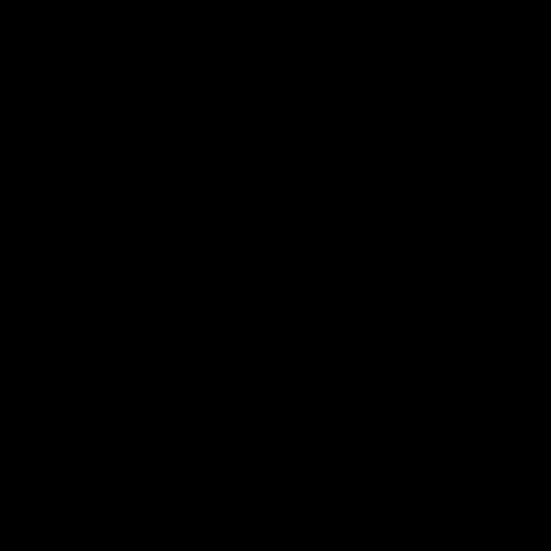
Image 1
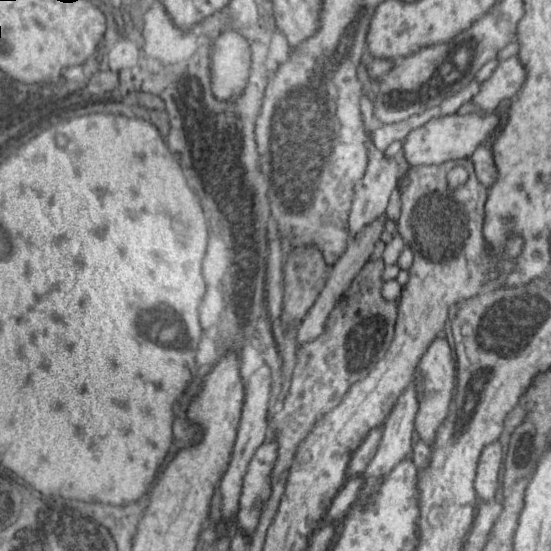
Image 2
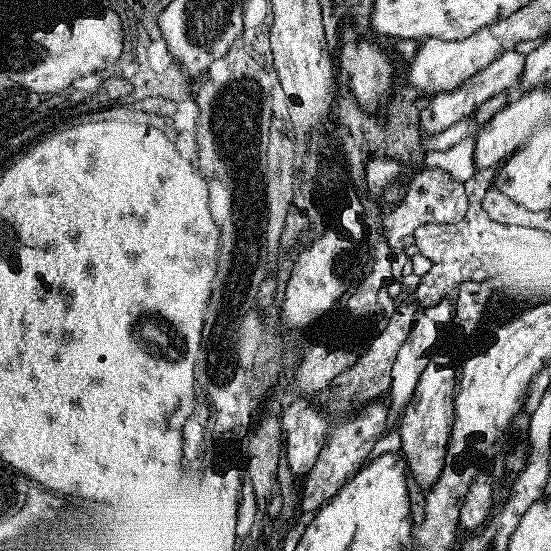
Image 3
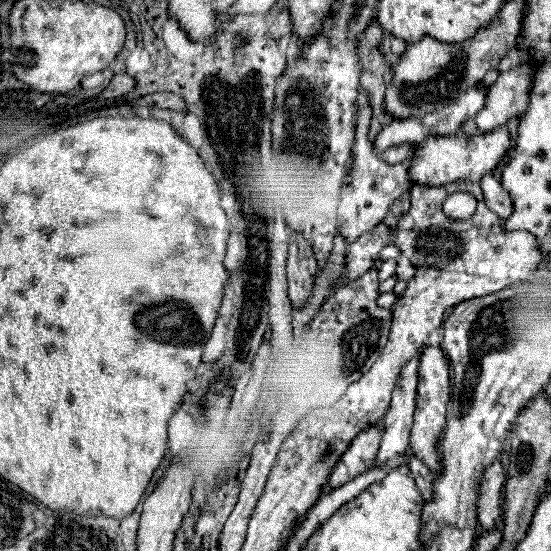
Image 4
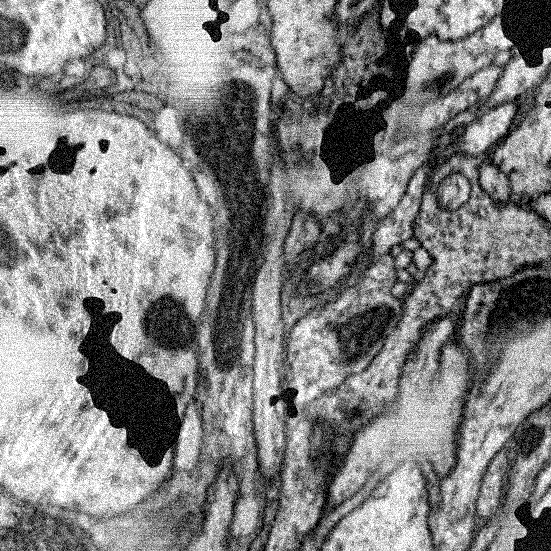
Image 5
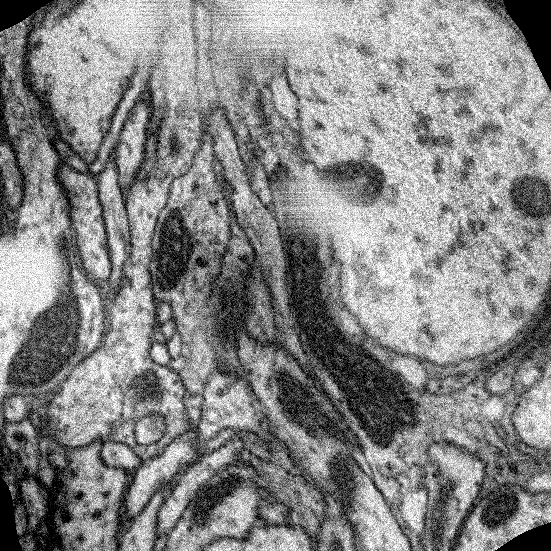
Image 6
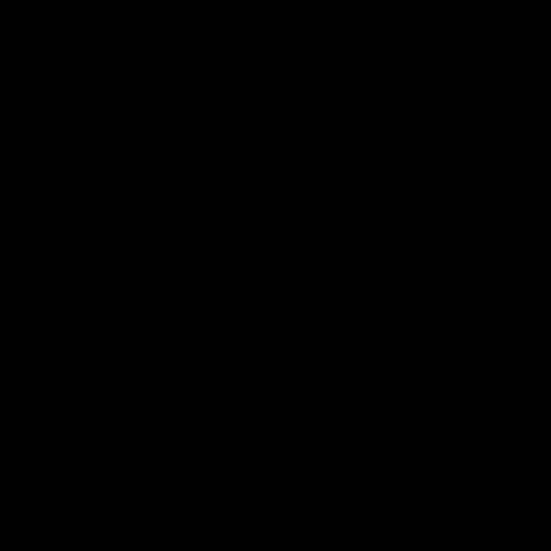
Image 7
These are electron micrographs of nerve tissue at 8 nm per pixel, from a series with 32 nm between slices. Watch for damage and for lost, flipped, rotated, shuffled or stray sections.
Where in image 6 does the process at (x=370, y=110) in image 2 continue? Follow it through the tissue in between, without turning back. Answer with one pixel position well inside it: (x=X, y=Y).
(x=227, y=404)

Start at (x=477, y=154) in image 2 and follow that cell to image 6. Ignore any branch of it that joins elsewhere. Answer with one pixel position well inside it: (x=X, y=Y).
(x=119, y=455)

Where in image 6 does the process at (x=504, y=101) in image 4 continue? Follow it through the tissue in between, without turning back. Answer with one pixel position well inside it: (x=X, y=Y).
(x=136, y=543)

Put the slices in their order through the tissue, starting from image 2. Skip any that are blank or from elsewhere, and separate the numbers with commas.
2, 4, 6, 5, 3

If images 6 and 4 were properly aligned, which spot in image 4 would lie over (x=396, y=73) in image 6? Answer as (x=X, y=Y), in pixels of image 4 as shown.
(x=57, y=410)

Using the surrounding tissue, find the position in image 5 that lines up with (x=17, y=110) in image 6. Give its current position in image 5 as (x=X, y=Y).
(x=453, y=540)

